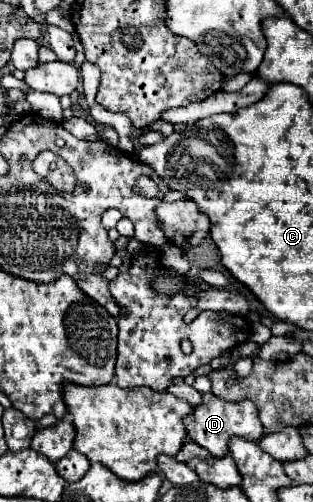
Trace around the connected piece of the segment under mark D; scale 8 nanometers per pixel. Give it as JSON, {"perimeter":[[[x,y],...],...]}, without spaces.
{"perimeter":[[[212,393],[202,395],[202,405],[194,407],[194,413],[190,413],[188,417],[184,417],[184,425],[188,429],[188,437],[202,445],[204,449],[210,451],[212,457],[222,459],[226,455],[230,455],[228,451],[228,441],[232,437],[242,437],[248,441],[260,441],[264,437],[264,427],[258,421],[258,411],[256,405],[252,401],[238,401],[238,403],[230,403],[230,401],[222,401]]]}

